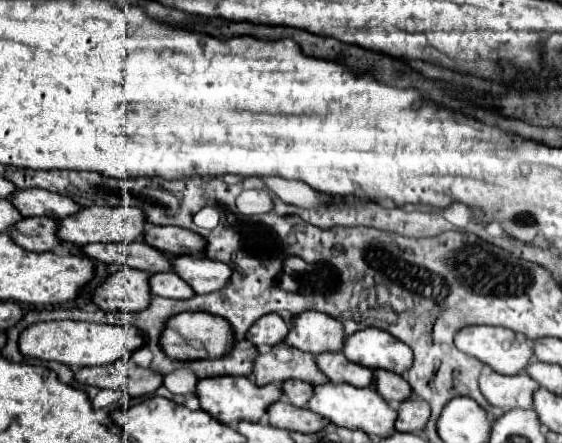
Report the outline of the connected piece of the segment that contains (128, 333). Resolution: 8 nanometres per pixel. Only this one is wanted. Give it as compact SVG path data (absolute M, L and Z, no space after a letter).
M42 321L26 327L20 333L20 353L26 357L38 357L44 361L58 361L70 367L90 367L90 365L108 365L116 359L140 349L144 337L132 325L100 325L100 323L82 323L82 321Z

